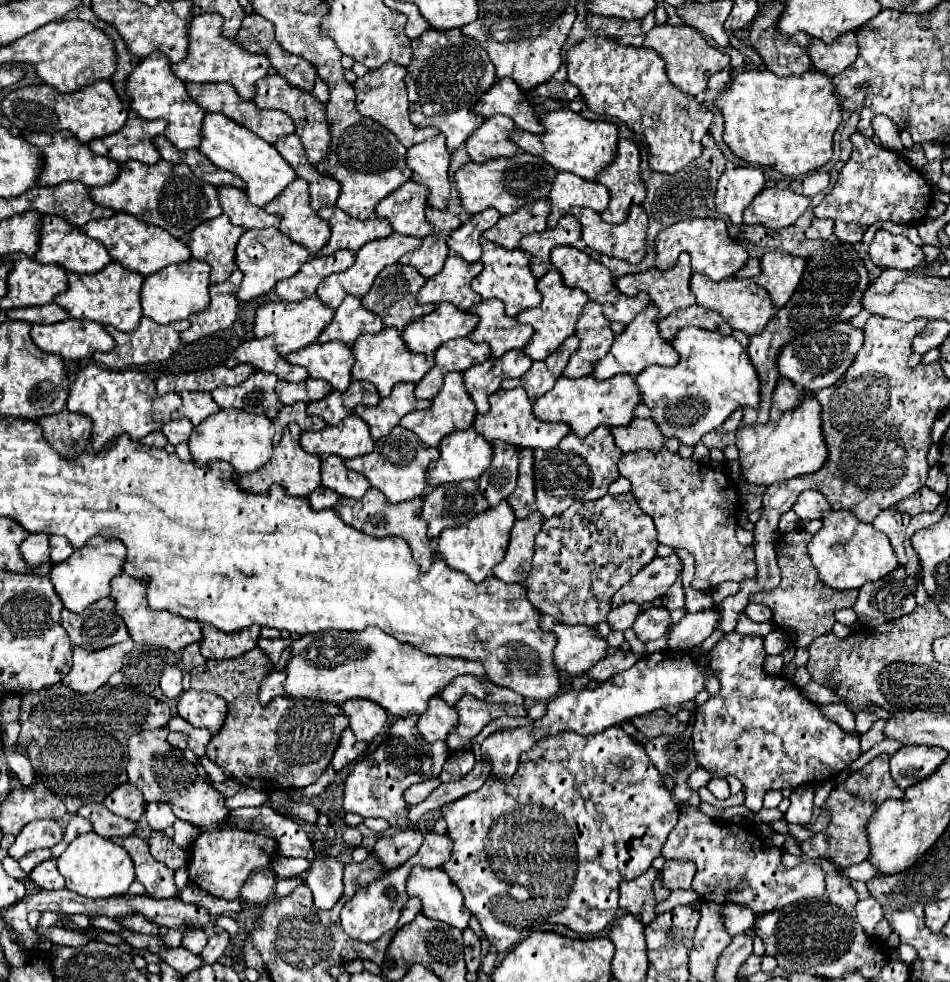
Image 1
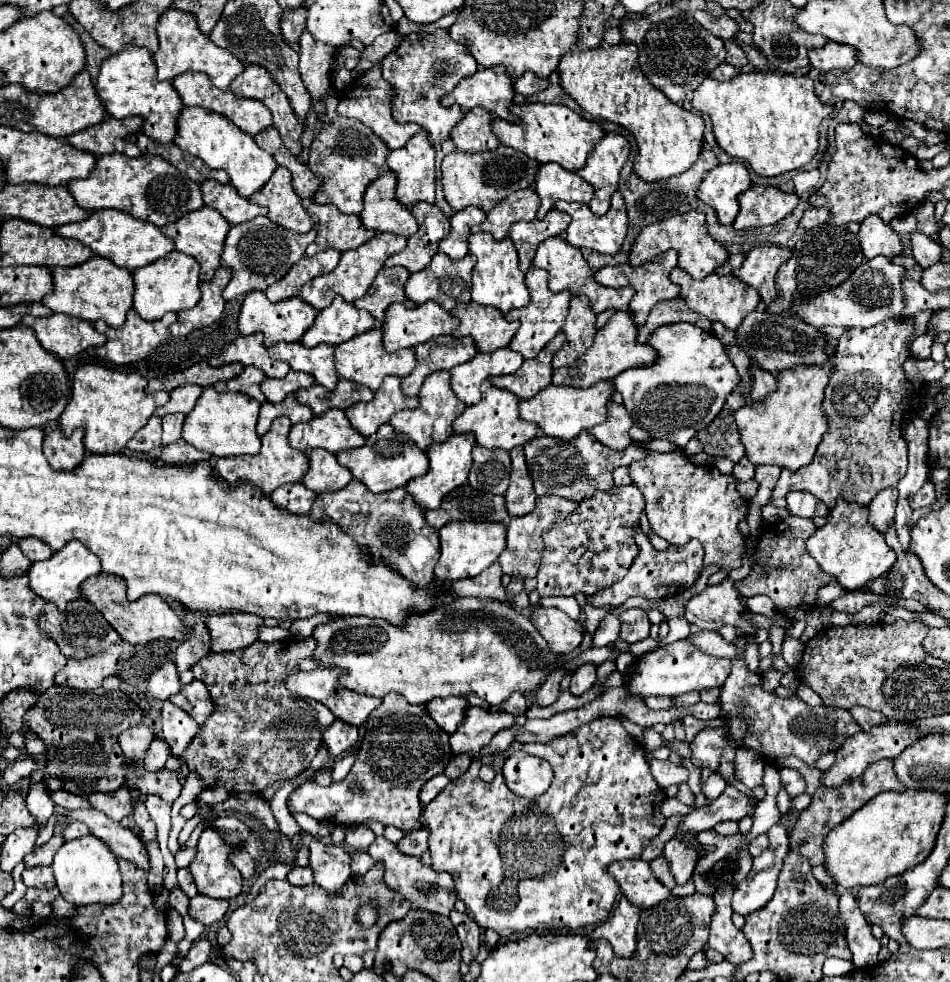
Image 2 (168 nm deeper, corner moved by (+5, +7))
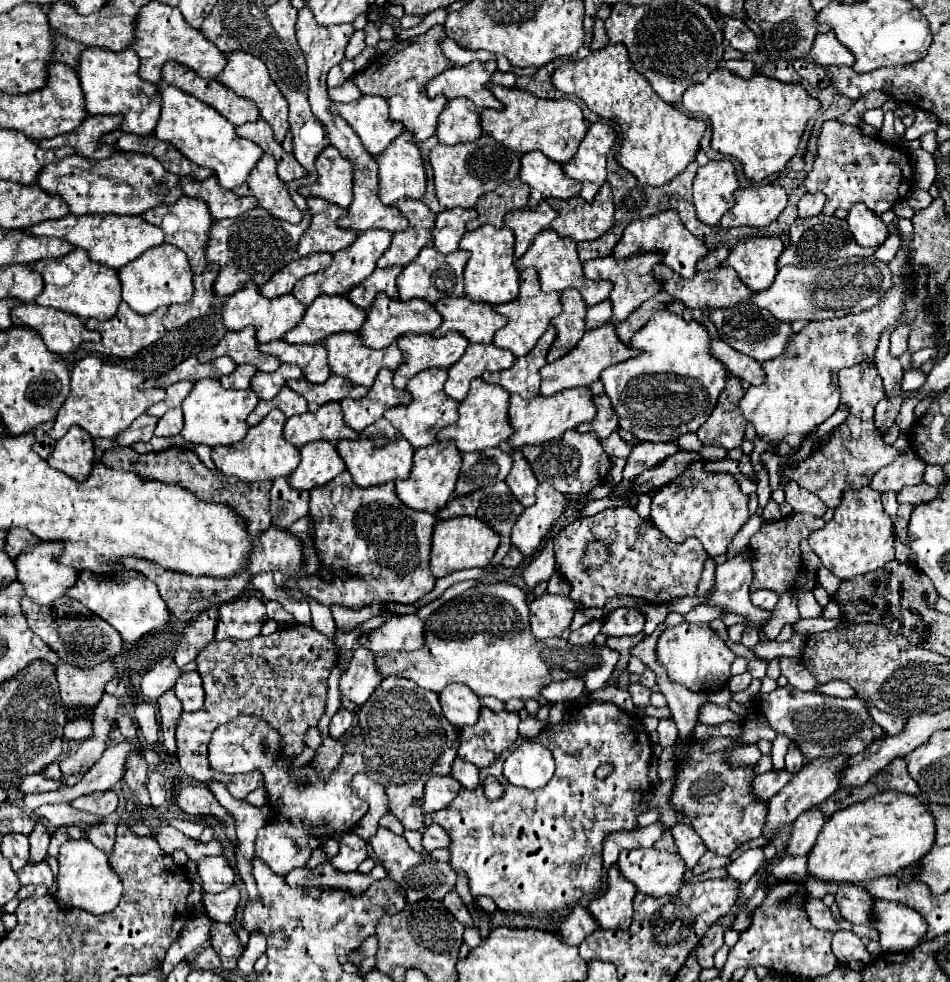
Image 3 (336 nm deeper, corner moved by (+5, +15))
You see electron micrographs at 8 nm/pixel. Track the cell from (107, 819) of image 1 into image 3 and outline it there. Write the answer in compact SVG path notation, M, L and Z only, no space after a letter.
M35 773L33 777L25 777L19 781L19 789L23 793L47 793L47 791L57 791L61 787L63 787L63 781L49 779L43 773Z

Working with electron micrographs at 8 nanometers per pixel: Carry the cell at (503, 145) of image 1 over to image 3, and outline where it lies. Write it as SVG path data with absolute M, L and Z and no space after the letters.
M451 99L439 115L437 137L443 145L471 143L483 135L481 113L469 99Z

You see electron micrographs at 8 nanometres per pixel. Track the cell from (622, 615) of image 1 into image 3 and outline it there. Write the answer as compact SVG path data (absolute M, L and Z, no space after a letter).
M593 619L593 621L585 623L581 629L571 631L569 641L571 641L573 645L587 645L587 643L591 643L593 637L601 631L601 625L603 625L603 619Z

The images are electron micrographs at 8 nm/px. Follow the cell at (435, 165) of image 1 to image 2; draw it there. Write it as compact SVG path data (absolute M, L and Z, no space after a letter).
M425 131L415 133L405 143L405 147L389 151L387 153L387 165L397 175L395 195L397 195L397 201L401 205L411 207L411 205L415 205L419 201L427 201L427 203L435 201L435 149L429 143Z

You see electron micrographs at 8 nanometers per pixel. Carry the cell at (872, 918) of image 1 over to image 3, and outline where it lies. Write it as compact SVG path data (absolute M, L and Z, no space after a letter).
M809 899L805 903L805 909L809 913L809 921L819 927L819 929L827 929L827 931L833 931L837 933L839 931L839 917L833 915L831 907L827 907L823 901L819 899Z

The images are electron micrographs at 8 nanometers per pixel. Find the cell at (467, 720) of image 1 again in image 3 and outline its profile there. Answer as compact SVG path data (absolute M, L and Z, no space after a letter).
M483 707L479 713L479 721L471 727L461 729L457 753L475 767L491 765L491 761L519 737L519 721L521 719L517 713L495 713Z

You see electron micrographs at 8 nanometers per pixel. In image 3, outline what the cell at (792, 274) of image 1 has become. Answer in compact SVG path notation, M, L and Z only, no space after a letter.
M751 237L737 243L729 257L721 263L739 273L741 281L755 293L767 289L777 275L777 259L783 253L777 237Z

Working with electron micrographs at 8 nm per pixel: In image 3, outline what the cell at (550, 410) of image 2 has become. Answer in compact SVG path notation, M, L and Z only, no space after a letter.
M589 387L585 389L567 389L565 393L555 393L553 397L533 397L523 399L513 395L509 405L509 421L515 433L509 437L513 449L521 449L523 445L541 445L549 439L557 439L565 429L575 429L581 423L593 421L597 415L597 407L593 405L593 393Z

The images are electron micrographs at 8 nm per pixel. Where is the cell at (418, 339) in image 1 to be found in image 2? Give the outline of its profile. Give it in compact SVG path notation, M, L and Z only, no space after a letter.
M427 301L413 309L407 309L403 305L389 305L385 311L385 321L381 323L383 347L387 353L393 353L393 351L399 351L405 347L415 347L415 345L425 343L433 337L451 335L455 327L457 327L457 319L451 317L445 309L441 309L441 305L437 305L435 301Z

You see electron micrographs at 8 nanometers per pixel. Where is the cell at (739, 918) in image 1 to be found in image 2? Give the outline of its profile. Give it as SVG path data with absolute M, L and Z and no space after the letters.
M773 825L767 835L771 841L769 847L763 851L761 857L753 859L753 869L747 875L747 881L735 887L733 893L735 913L749 915L761 909L765 903L769 903L775 893L779 871L789 853L789 839L781 825Z

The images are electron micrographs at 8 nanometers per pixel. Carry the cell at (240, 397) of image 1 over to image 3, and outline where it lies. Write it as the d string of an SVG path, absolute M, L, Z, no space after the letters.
M239 365L239 367L235 369L235 373L233 373L233 377L235 377L233 387L235 387L235 389L249 389L251 377L255 375L255 371L257 371L257 369L253 369L253 365Z

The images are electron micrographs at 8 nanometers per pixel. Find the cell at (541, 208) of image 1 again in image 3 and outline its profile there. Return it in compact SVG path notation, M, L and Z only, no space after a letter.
M513 179L513 181L505 181L501 183L495 191L485 193L475 209L477 209L477 219L469 221L467 231L475 231L477 227L489 223L495 225L497 229L503 227L503 217L509 211L517 211L517 209L525 209L529 203L529 185L525 185L521 179Z

